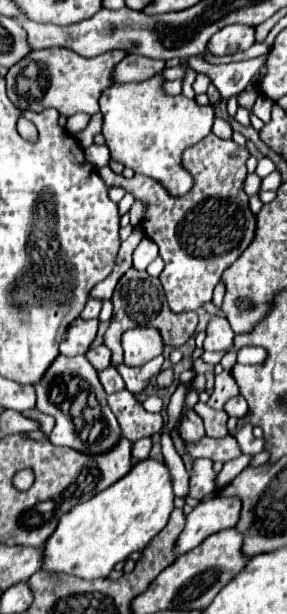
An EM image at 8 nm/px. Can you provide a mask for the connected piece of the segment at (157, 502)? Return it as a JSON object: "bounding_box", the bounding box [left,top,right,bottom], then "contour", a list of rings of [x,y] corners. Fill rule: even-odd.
{"bounding_box":[43,458,173,580],"contour":[[[147,458],[135,464],[119,482],[81,502],[61,518],[57,530],[45,544],[43,568],[83,580],[107,578],[117,562],[123,562],[131,552],[143,550],[167,526],[173,500],[173,480],[165,462]]]}

